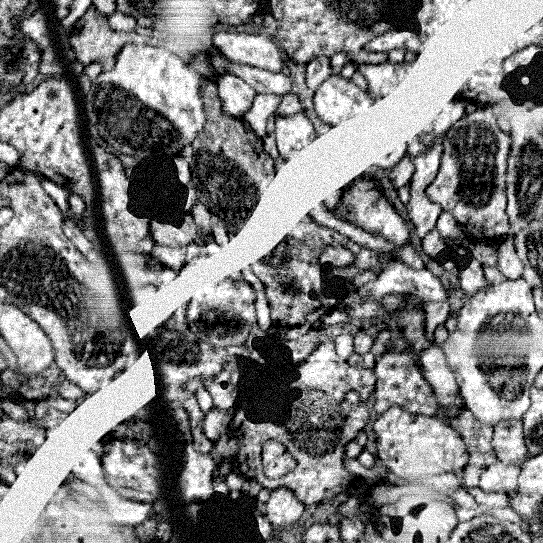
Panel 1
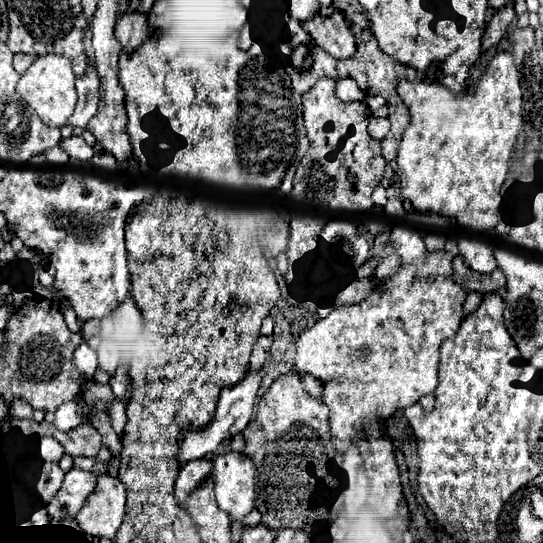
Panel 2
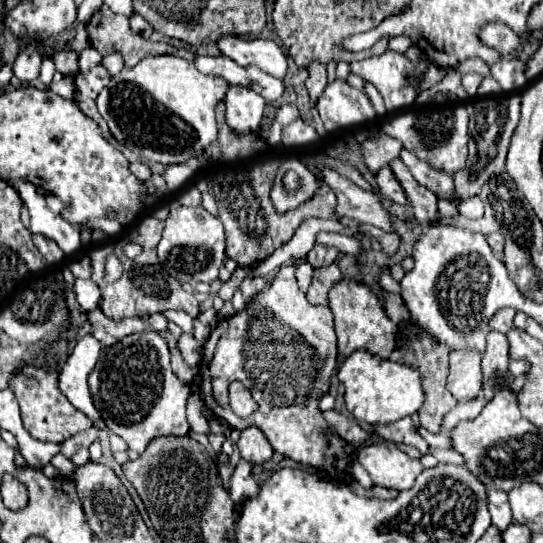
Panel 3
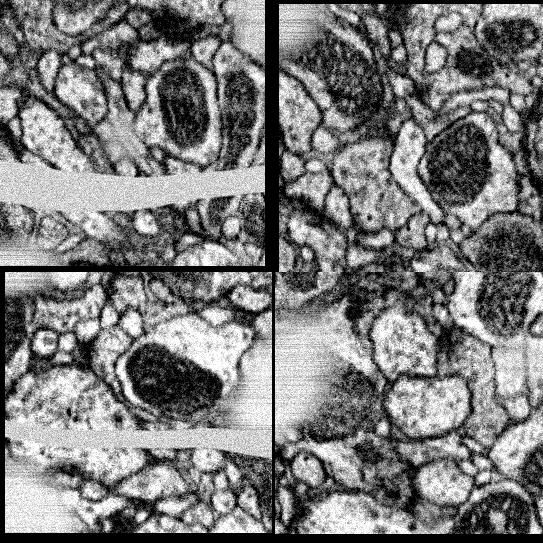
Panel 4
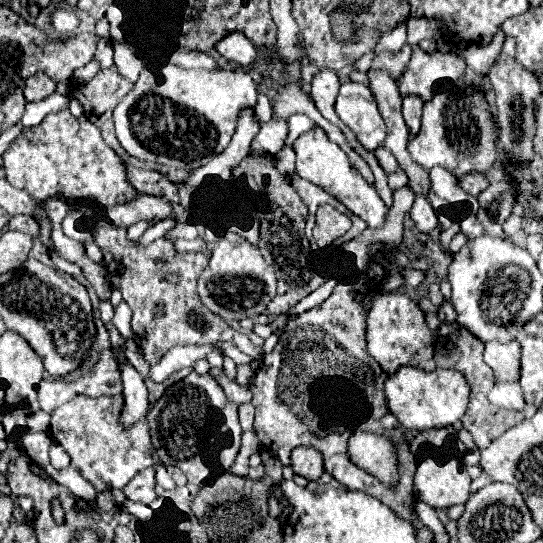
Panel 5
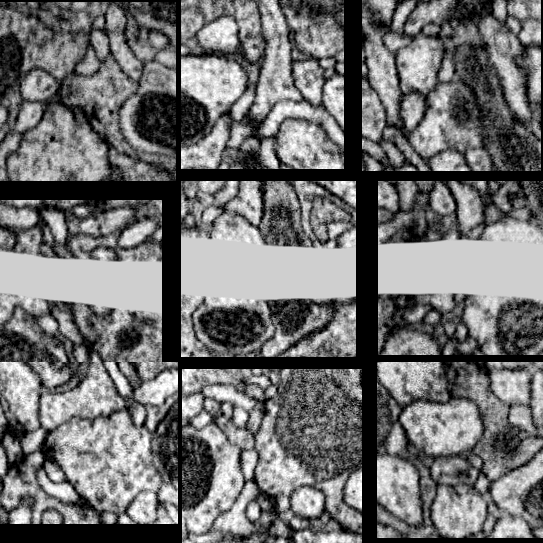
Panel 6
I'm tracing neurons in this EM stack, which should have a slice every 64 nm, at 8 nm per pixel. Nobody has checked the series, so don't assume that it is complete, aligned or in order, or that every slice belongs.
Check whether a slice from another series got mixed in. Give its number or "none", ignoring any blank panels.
2

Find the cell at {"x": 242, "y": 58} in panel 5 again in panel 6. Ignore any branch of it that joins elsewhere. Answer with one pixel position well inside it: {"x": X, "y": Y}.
{"x": 221, "y": 36}

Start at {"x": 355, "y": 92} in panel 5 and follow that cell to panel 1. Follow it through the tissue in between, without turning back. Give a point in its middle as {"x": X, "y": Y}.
{"x": 339, "y": 103}

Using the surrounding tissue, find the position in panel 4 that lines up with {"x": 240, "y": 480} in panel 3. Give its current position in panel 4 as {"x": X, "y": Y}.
{"x": 294, "y": 506}

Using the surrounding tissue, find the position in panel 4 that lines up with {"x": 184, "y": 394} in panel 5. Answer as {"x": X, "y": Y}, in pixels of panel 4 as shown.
{"x": 462, "y": 138}

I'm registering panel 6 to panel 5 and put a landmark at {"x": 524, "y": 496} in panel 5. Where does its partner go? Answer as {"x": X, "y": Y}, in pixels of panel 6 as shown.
{"x": 538, "y": 525}

